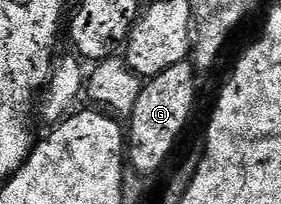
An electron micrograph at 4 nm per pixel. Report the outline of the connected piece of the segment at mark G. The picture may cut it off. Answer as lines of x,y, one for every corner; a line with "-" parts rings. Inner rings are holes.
190,61
178,62
144,85
137,104
129,115
129,162
140,175
147,176
163,166
163,161
171,154
179,133
187,126
191,113
195,110
195,97
199,86
195,83
197,70
-
132,146
132,150
131,150

